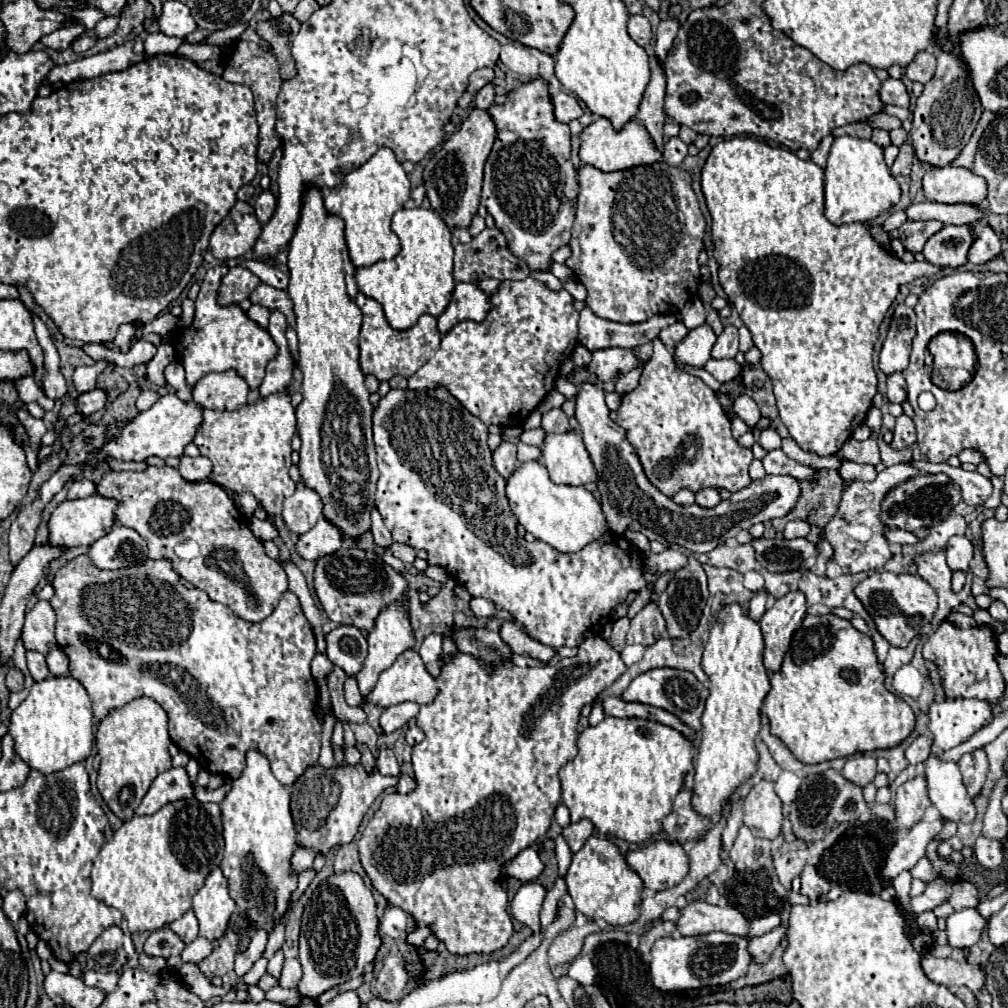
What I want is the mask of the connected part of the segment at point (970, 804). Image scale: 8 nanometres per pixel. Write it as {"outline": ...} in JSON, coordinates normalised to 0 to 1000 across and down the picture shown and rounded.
{"outline":[[[923,748],[917,756],[917,770],[921,776],[921,790],[937,813],[966,815],[968,800],[956,782],[948,756],[937,756],[929,748]]]}

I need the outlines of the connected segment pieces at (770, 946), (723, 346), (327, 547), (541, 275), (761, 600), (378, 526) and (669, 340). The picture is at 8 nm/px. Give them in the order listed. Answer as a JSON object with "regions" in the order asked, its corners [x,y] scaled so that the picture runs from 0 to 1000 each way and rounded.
{"regions":[[[[772,919],[770,923],[758,927],[758,929],[750,929],[742,933],[742,944],[746,948],[746,954],[750,956],[760,956],[762,948],[766,946],[766,942],[774,937],[774,933],[780,929],[780,919]]],[[[720,323],[706,345],[706,355],[728,355],[730,351],[732,351],[732,327],[728,323]]],[[[317,514],[312,524],[308,524],[304,530],[300,530],[294,538],[294,548],[302,556],[315,556],[323,550],[333,548],[339,542],[339,530],[335,524],[331,524],[323,514]]],[[[532,270],[532,272],[530,272],[530,276],[532,276],[532,278],[536,278],[536,280],[540,280],[540,282],[542,282],[542,286],[546,286],[546,288],[554,288],[554,284],[558,284],[558,282],[556,282],[556,278],[554,278],[548,270]]],[[[752,587],[746,595],[744,595],[744,599],[742,599],[742,611],[746,611],[746,615],[754,615],[756,611],[758,611],[758,599],[760,599],[760,593],[762,593],[762,589],[760,587]]],[[[369,508],[369,530],[371,530],[371,538],[377,544],[385,544],[389,540],[389,532],[387,532],[385,524],[381,522],[381,518],[379,518],[375,508]]],[[[671,319],[671,321],[663,323],[663,325],[659,325],[659,327],[653,331],[653,335],[659,339],[659,343],[661,343],[663,347],[667,347],[675,337],[679,337],[681,331],[683,331],[683,325],[681,325],[677,319]]]]}

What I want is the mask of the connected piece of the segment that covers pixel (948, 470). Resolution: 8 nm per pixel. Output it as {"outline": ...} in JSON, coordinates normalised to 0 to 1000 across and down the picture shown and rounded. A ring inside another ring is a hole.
{"outline":[[[911,458],[909,462],[911,462],[913,466],[917,466],[917,468],[923,468],[923,470],[933,470],[933,468],[940,470],[940,472],[944,474],[944,478],[952,482],[952,486],[954,486],[954,496],[956,496],[958,500],[962,500],[962,502],[972,502],[972,500],[976,500],[976,496],[984,490],[984,478],[982,478],[978,472],[970,470],[968,466],[966,466],[966,468],[958,468],[958,466],[954,466],[954,464],[944,464],[944,462],[940,462],[938,458],[935,458],[935,460]]]}

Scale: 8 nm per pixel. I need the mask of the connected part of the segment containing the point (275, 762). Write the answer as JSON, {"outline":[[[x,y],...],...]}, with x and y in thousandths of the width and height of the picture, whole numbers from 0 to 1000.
{"outline":[[[81,550],[73,556],[69,556],[65,562],[62,562],[52,577],[56,589],[50,595],[54,607],[56,607],[56,635],[60,639],[60,643],[65,647],[67,655],[69,655],[69,669],[85,683],[89,694],[91,694],[91,706],[93,712],[99,716],[103,714],[103,710],[107,710],[107,706],[121,702],[123,698],[127,698],[133,692],[139,690],[149,690],[153,692],[167,708],[167,726],[171,736],[187,746],[192,754],[196,754],[196,758],[210,766],[210,768],[218,768],[218,770],[228,770],[230,774],[234,774],[234,770],[238,770],[238,766],[242,764],[242,750],[246,744],[254,742],[256,746],[260,746],[270,762],[270,768],[276,772],[276,776],[280,776],[282,780],[290,780],[308,760],[315,758],[315,748],[317,748],[317,730],[319,730],[319,718],[313,712],[313,698],[315,698],[315,681],[308,669],[308,657],[313,649],[313,633],[312,627],[308,623],[308,617],[304,615],[300,601],[296,597],[296,593],[290,587],[282,587],[282,591],[278,593],[278,599],[274,601],[274,605],[260,617],[252,619],[252,617],[242,617],[240,613],[232,611],[230,605],[218,597],[210,597],[206,593],[204,587],[196,585],[196,583],[187,583],[179,577],[179,571],[173,567],[171,560],[167,556],[145,556],[139,562],[131,562],[131,563],[121,563],[121,565],[99,565],[91,560],[91,556]]]}

